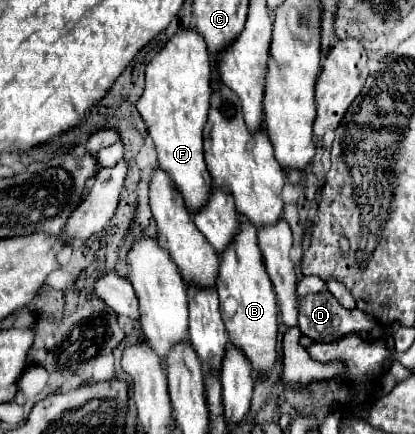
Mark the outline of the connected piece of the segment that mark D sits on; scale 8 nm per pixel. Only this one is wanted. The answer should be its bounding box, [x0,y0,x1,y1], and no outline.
[298,293,378,341]

